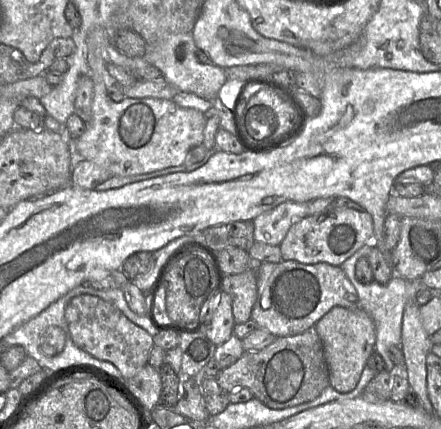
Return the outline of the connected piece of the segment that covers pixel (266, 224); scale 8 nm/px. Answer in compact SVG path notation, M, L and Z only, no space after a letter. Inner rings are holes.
M283 202L255 219L254 239L256 242L279 246L291 225L307 216L308 203Z

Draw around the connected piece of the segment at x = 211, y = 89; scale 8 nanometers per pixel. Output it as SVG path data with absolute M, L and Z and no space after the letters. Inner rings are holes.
M193 32L168 34L155 44L147 44L144 59L160 70L166 82L175 87L179 92L173 101L182 108L196 109L202 113L208 111L214 100L228 80L225 70L210 64L203 64L197 58L198 48L195 44Z

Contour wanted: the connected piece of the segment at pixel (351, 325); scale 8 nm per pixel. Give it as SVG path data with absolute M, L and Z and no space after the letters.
M333 307L314 325L329 369L330 385L340 393L357 386L369 357L375 351L376 331L371 317L361 308Z

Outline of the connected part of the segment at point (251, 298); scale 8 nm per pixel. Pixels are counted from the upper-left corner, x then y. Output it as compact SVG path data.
M256 267L240 274L224 276L223 291L231 297L235 323L249 321L257 299Z

